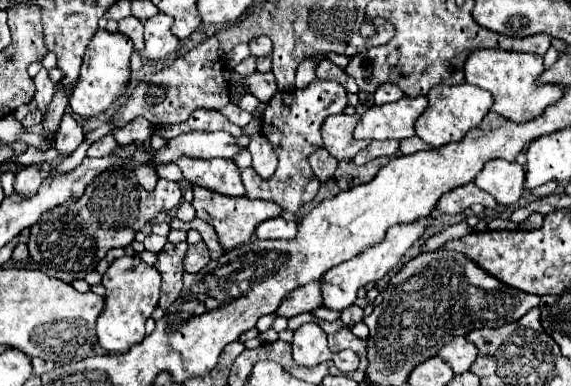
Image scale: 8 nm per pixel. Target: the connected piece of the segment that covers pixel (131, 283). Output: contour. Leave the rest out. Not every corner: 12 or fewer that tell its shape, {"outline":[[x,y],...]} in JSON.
{"outline":[[120,257],[102,275],[98,341],[126,353],[144,339],[160,273]]}

